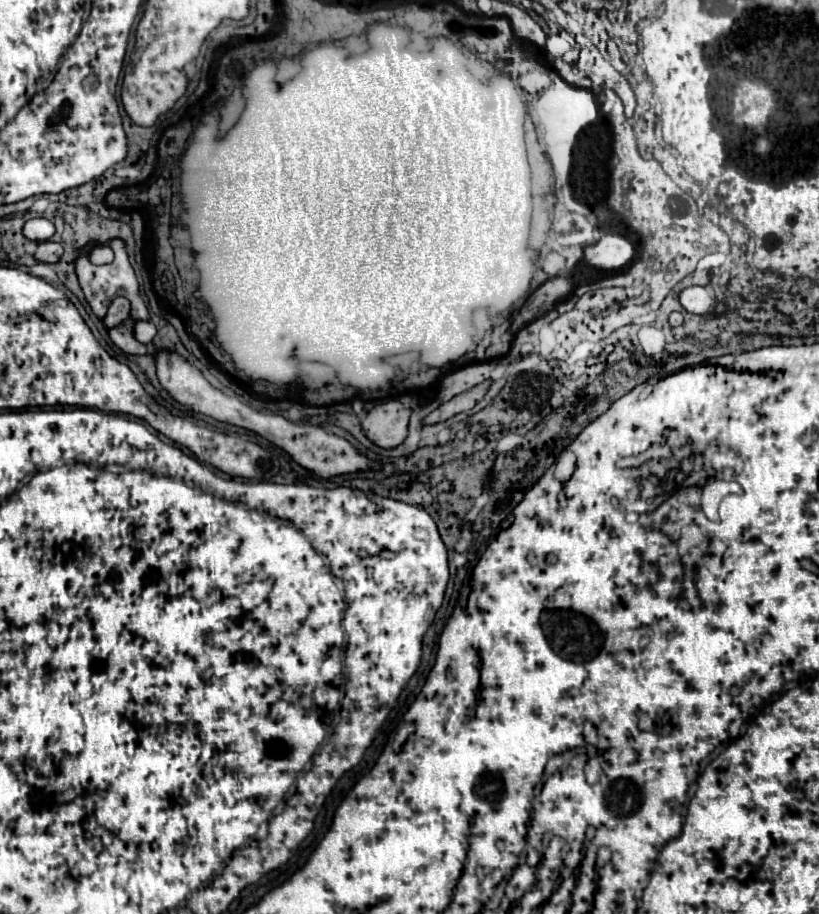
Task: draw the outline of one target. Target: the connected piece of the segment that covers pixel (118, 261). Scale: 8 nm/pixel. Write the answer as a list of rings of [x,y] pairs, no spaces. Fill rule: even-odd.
[[[116,237],[116,239],[110,239],[110,241],[106,241],[106,243],[86,243],[86,245],[80,249],[80,255],[78,255],[74,267],[76,267],[76,277],[78,277],[78,281],[80,281],[80,287],[82,287],[82,291],[84,291],[84,297],[86,297],[86,301],[88,301],[88,305],[90,305],[90,309],[92,309],[92,313],[94,313],[96,317],[104,317],[110,301],[112,301],[114,297],[118,297],[118,295],[124,295],[124,297],[128,297],[128,299],[132,301],[132,317],[134,317],[134,319],[148,319],[148,309],[146,309],[144,301],[142,301],[140,295],[138,295],[138,279],[136,279],[136,275],[134,275],[134,269],[132,269],[132,265],[130,265],[130,261],[128,261],[128,251],[126,251],[126,241],[124,241],[124,239],[118,239],[118,237]],[[96,245],[108,245],[108,247],[114,251],[114,261],[112,261],[110,265],[96,267],[96,265],[90,263],[88,253],[90,253]]]

